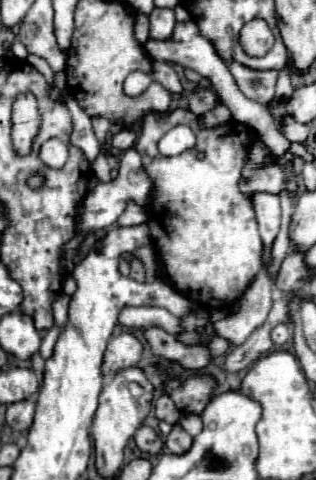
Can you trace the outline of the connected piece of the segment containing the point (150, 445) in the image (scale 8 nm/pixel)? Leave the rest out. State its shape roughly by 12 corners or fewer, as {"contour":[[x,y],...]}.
{"contour":[[148,426],[134,434],[136,446],[150,456],[164,450],[164,436]]}

